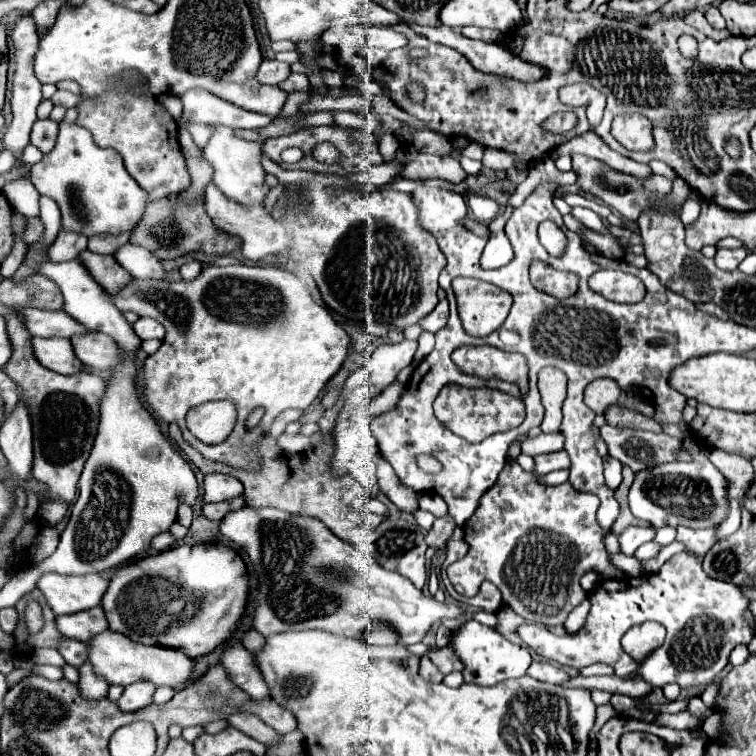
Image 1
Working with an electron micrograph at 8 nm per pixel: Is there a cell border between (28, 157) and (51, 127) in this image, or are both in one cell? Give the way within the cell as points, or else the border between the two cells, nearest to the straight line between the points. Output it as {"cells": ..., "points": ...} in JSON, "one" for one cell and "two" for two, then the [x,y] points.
{"cells":"two","points":[[30,143],[36,146],[36,148],[39,148],[44,153],[44,155]]}

